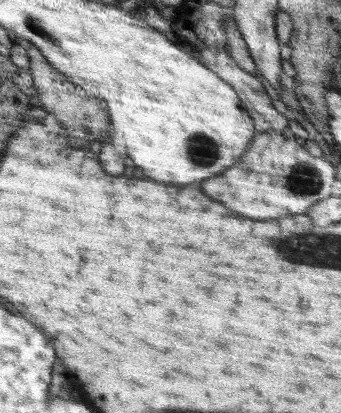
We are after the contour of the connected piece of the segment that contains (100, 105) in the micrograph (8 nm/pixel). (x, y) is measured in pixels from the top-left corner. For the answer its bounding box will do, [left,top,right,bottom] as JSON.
[27,45,109,148]

